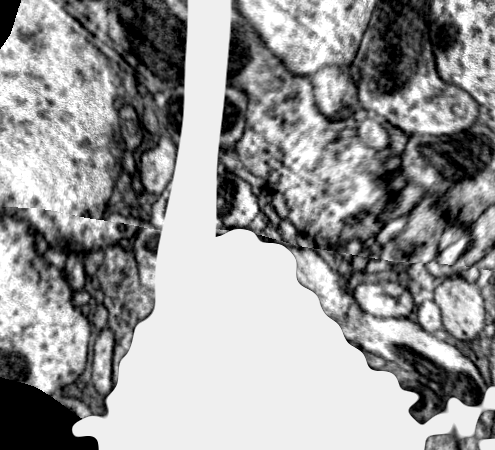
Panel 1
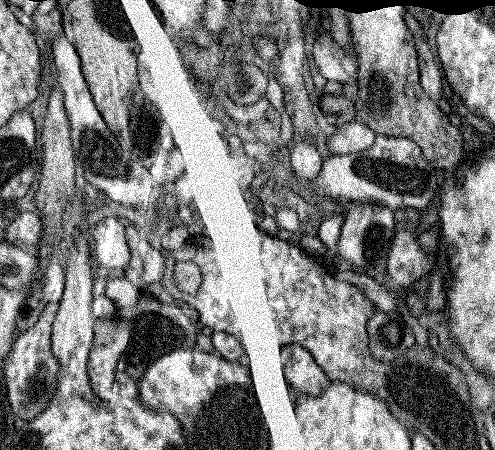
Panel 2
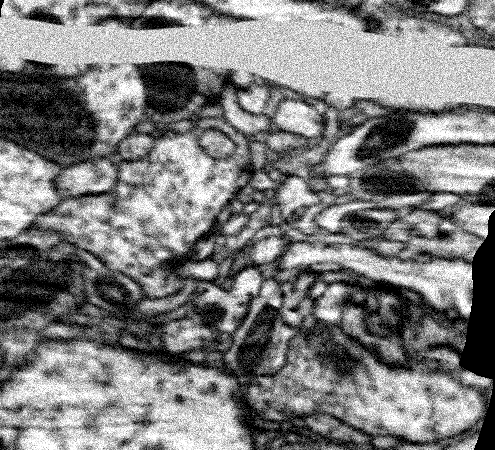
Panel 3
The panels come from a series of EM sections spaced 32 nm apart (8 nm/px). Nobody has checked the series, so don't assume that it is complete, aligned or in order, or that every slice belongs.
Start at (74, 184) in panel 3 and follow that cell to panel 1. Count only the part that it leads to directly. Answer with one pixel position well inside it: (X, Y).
(338, 97)

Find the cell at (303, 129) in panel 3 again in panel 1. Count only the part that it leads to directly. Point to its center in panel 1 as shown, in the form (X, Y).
(461, 306)

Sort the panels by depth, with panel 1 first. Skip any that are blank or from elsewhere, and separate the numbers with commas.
1, 2, 3

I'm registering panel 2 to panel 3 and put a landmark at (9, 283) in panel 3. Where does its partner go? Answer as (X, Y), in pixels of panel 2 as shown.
(432, 417)

